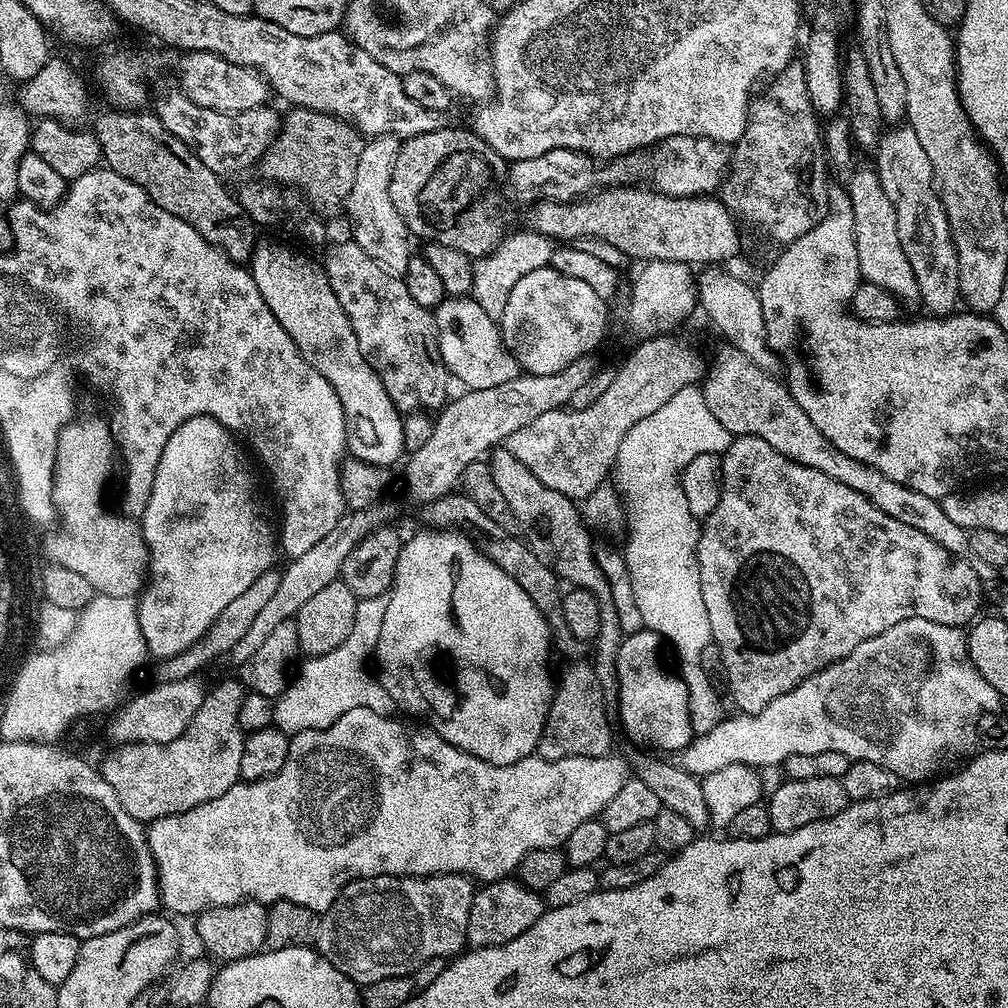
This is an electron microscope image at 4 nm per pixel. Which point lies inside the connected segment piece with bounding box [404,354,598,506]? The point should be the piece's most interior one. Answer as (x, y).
(468, 428)

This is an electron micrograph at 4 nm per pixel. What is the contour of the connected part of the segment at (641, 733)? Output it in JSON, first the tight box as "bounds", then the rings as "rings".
{"bounds":[616,628,694,754],"rings":[[[641,628],[638,632],[625,635],[622,646],[618,650],[618,658],[616,659],[616,673],[618,674],[618,688],[620,689],[620,698],[618,707],[620,707],[620,720],[624,723],[624,732],[636,744],[641,744],[641,749],[644,750],[659,750],[664,754],[672,754],[668,752],[676,752],[675,754],[683,753],[684,749],[692,743],[694,733],[692,731],[692,719],[690,718],[690,702],[688,701],[688,688],[685,686],[683,679],[679,675],[675,676],[672,672],[667,672],[664,669],[664,664],[660,661],[660,644],[662,645],[662,637],[657,632],[651,632],[648,628]]]}

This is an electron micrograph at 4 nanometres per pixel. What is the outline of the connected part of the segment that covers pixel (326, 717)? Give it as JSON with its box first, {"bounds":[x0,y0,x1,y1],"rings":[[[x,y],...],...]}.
{"bounds":[273,596,397,734],"rings":[[[387,596],[357,599],[354,630],[350,630],[346,642],[330,650],[330,654],[307,657],[289,679],[288,689],[281,696],[275,697],[273,710],[275,727],[281,728],[283,732],[295,734],[328,728],[349,710],[369,708],[374,710],[374,714],[383,716],[393,715],[397,711],[394,698],[390,698],[388,691],[380,685],[379,679],[373,673],[371,676],[364,669],[364,663],[370,660],[378,646],[378,634],[382,634],[382,621],[386,618],[387,605]]]}

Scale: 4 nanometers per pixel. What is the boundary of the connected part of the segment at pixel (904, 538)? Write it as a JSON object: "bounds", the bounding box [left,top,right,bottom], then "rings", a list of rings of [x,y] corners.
{"bounds":[696,436,982,714],"rings":[[[737,436],[728,451],[723,453],[720,465],[720,501],[709,516],[703,517],[696,557],[702,582],[702,602],[706,602],[706,614],[710,618],[715,647],[720,647],[720,656],[724,659],[728,692],[732,695],[733,702],[740,707],[737,709],[744,714],[766,710],[774,698],[782,698],[782,694],[792,692],[815,672],[823,672],[836,661],[850,655],[856,647],[862,646],[862,642],[890,630],[890,626],[898,626],[898,622],[906,622],[910,618],[926,618],[930,622],[960,628],[971,625],[977,619],[976,611],[980,608],[982,581],[967,559],[952,556],[938,542],[934,542],[934,538],[926,538],[926,534],[914,530],[914,526],[906,526],[898,522],[898,518],[882,514],[882,510],[858,494],[858,490],[842,486],[842,482],[830,478],[830,474],[822,474],[822,470],[802,466],[798,461],[786,458],[786,454],[778,454],[770,442],[757,436]]]}

